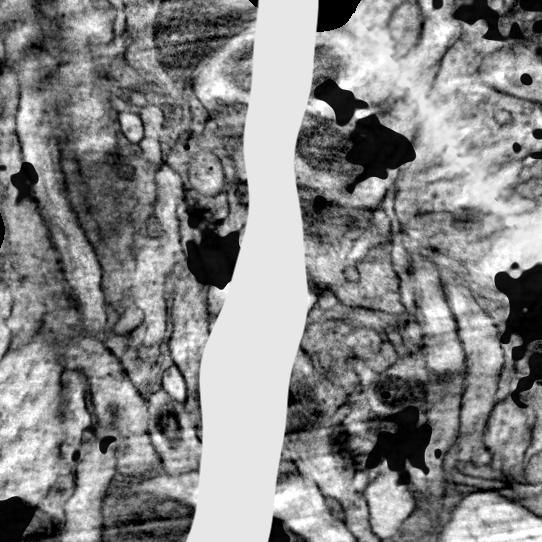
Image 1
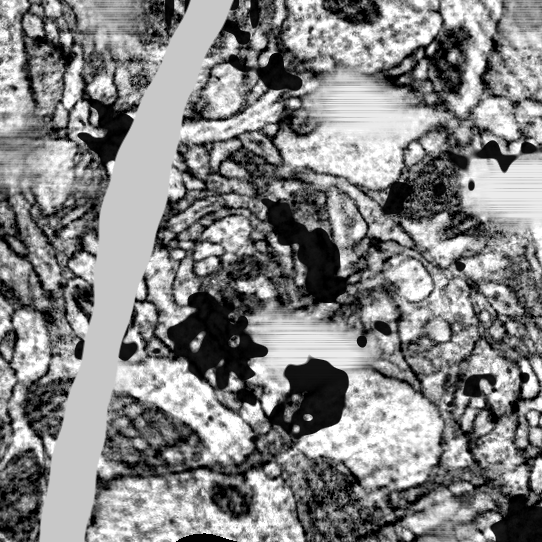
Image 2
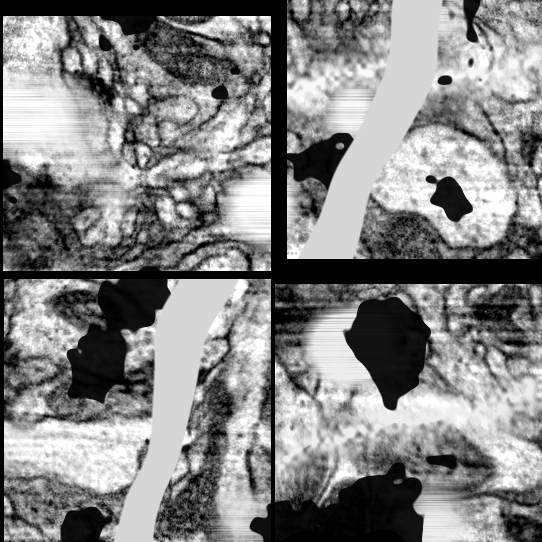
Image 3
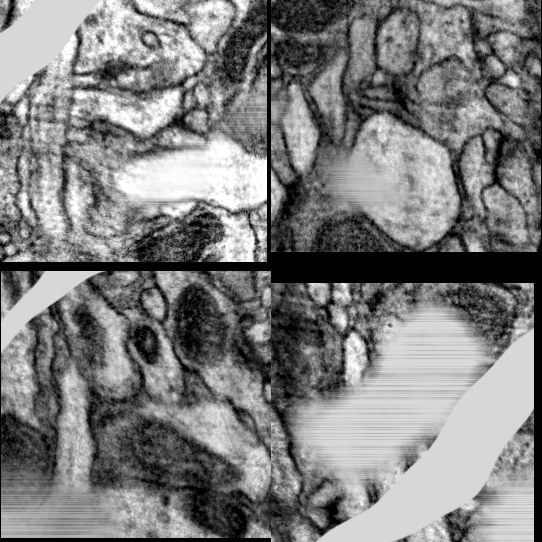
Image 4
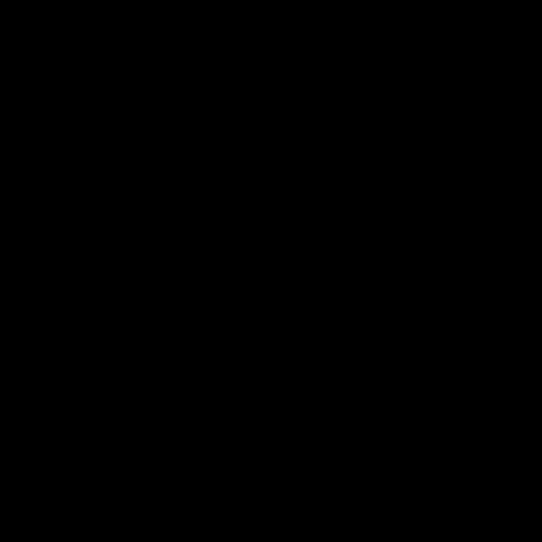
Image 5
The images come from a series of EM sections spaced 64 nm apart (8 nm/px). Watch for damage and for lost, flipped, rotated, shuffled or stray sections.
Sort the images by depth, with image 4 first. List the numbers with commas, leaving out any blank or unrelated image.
4, 1, 2, 3

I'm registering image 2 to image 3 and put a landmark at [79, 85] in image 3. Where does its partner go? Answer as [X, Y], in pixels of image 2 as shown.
[40, 49]

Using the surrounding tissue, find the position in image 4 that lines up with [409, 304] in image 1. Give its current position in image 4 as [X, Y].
[25, 207]

